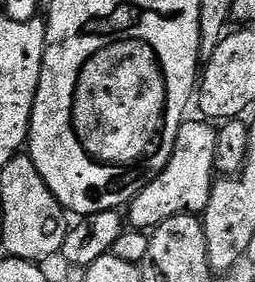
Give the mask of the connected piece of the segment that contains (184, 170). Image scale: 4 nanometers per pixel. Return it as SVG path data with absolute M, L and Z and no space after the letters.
M196 120L182 121L167 167L162 173L157 174L154 181L147 183L147 187L143 187L143 191L139 191L129 202L127 221L134 230L152 231L157 228L159 223L180 213L204 214L207 203L211 199L215 180L213 164L215 163L217 129L209 126L212 124L206 123L204 120Z

